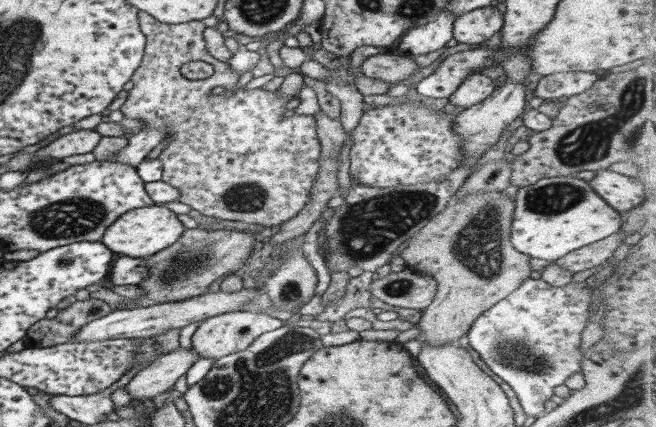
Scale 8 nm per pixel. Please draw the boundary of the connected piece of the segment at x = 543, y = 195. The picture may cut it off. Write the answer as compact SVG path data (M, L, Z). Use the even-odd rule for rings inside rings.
M575 176L541 178L529 186L517 189L510 224L510 243L513 249L550 263L567 252L593 245L612 236L621 226L622 217L611 210L589 186L589 182Z

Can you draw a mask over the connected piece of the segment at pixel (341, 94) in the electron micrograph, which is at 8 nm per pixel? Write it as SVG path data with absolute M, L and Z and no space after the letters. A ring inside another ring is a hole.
M325 80L323 82L326 86L325 89L335 98L338 99L341 107L341 116L339 121L343 130L349 133L353 130L353 127L357 125L359 117L362 115L361 107L363 106L362 95L359 94L359 90L353 85L350 86L336 86L333 82Z

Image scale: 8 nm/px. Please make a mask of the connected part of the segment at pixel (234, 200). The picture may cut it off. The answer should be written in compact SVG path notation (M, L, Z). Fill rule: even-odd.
M138 11L136 16L140 32L145 36L145 46L143 48L141 62L139 62L139 66L133 70L133 74L130 76L133 88L127 91L127 100L118 109L123 113L124 118L135 118L140 122L139 128L128 130L130 134L135 134L138 130L143 129L163 129L165 131L165 138L161 138L160 146L157 146L156 151L153 153L161 161L161 181L173 186L173 188L179 189L179 198L177 198L177 201L187 204L193 210L197 210L197 212L203 214L203 216L212 216L219 220L239 220L239 222L257 224L268 228L291 220L305 206L305 202L309 202L309 192L313 188L313 182L315 182L317 170L319 170L319 167L317 167L319 166L319 163L317 163L317 160L319 160L319 139L315 135L315 118L311 115L284 117L283 112L285 112L285 108L283 106L287 101L283 101L276 91L266 92L259 88L251 91L244 90L244 87L235 90L238 73L235 70L231 70L228 63L216 60L205 50L205 42L202 38L202 31L205 27L200 21L190 21L182 24L164 24L154 20L141 11ZM191 60L202 60L203 62L207 62L207 64L211 64L213 74L201 80L183 78L179 72L179 66ZM216 87L224 88L224 94L211 97L208 94L209 90L215 89Z

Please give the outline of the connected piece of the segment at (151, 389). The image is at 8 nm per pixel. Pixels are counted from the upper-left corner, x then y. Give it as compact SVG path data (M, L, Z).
M178 346L129 377L123 388L132 402L138 405L144 399L151 399L156 394L173 387L175 380L185 375L187 369L191 368L191 364L196 360L199 360L199 353L193 347Z

